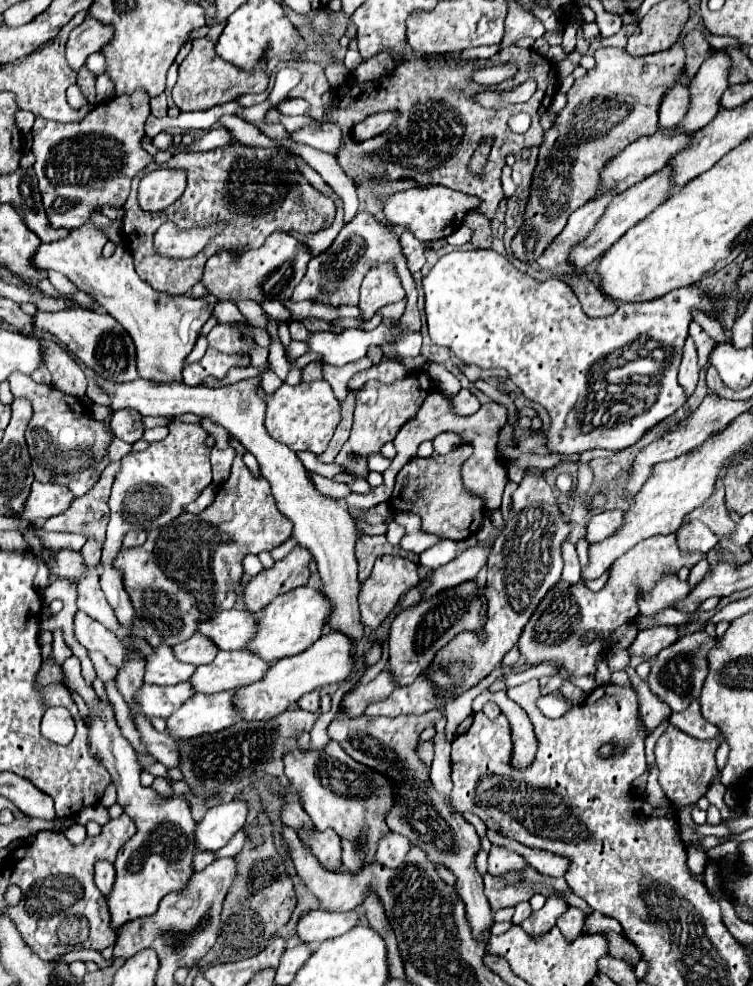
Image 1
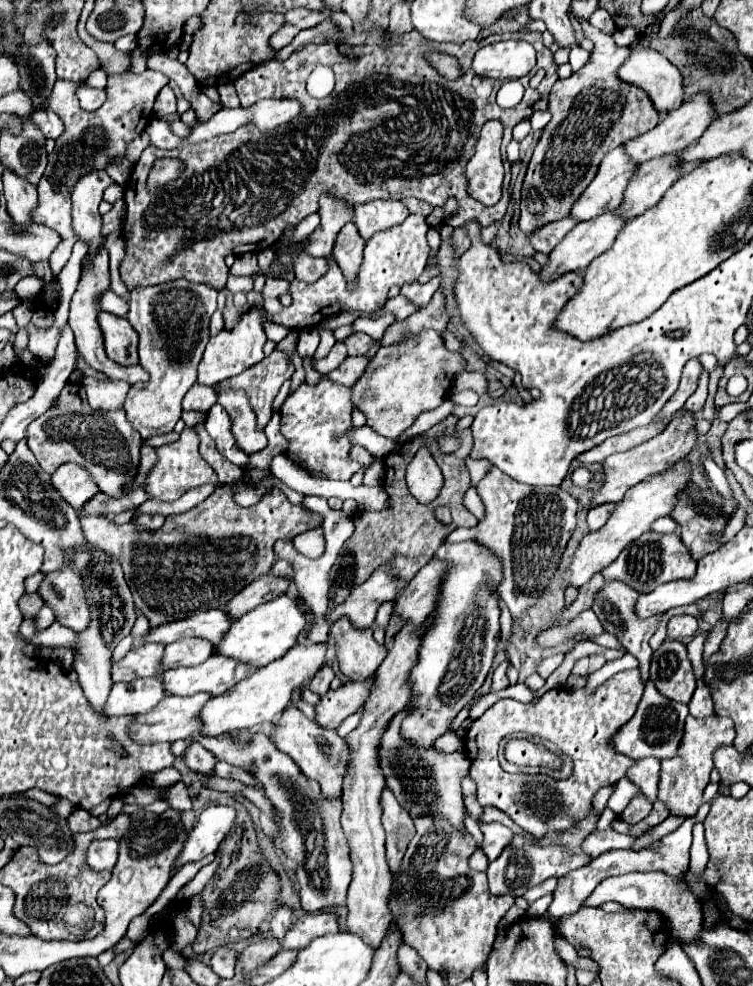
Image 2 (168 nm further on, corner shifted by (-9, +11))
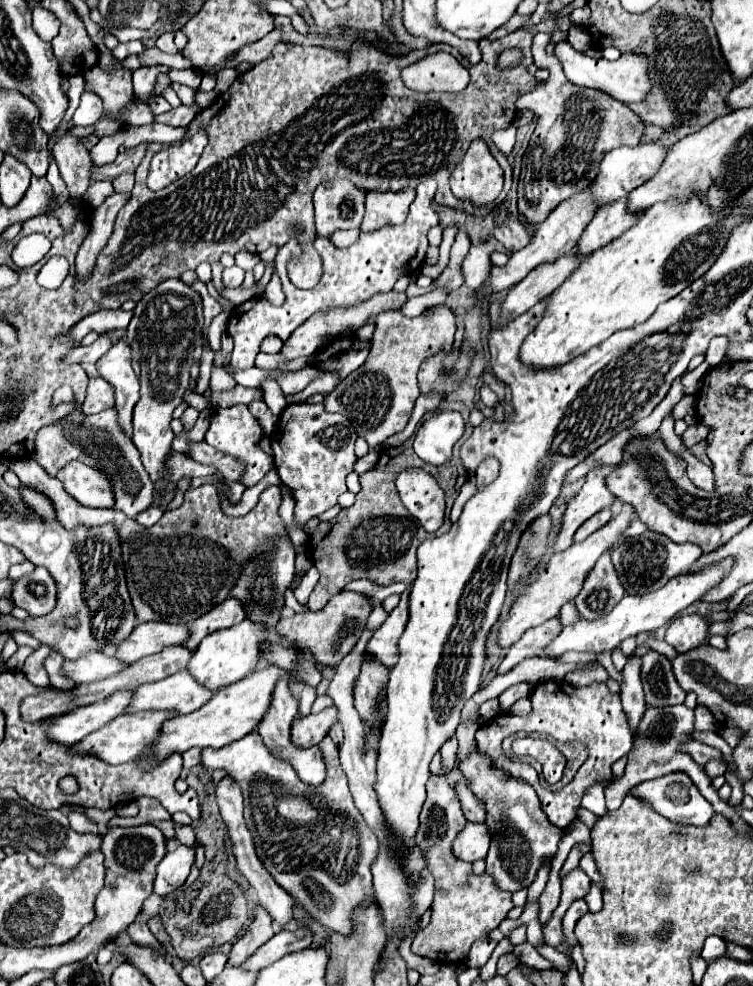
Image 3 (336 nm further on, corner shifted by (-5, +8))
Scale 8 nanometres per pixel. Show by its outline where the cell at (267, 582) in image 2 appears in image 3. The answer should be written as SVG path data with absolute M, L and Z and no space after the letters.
M229 596L225 602L217 604L213 610L209 610L207 614L203 614L201 618L197 618L189 630L191 630L191 638L185 642L187 648L197 648L199 642L213 634L215 630L221 630L221 628L229 628L233 624L239 624L241 620L247 618L247 612L245 612L245 606L241 604L241 600Z

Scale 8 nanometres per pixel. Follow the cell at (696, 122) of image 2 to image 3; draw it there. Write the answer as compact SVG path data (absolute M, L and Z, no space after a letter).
M659 140L659 142L637 144L637 146L633 146L633 148L621 146L621 148L611 150L611 152L603 158L603 162L601 162L601 166L599 166L599 174L597 174L597 178L595 178L593 194L595 194L597 206L603 206L603 204L613 202L613 200L617 200L617 198L623 198L623 196L627 196L633 188L641 186L645 180L649 180L649 178L657 172L657 168L661 168L661 164L663 164L663 160L665 160L667 154L669 154L669 148L665 148L665 146L661 144L661 140Z

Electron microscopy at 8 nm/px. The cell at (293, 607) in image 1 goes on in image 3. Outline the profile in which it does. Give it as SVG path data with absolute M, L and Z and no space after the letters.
M243 620L241 624L205 636L205 640L201 640L201 644L197 646L197 652L193 654L187 668L203 686L207 686L209 690L219 690L221 686L229 686L259 668L259 662L263 660L261 644L267 640L269 640L267 626Z

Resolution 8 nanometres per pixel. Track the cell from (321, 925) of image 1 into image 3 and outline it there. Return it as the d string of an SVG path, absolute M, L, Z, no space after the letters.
M297 928L297 930L281 930L277 932L269 942L265 942L265 946L261 946L245 964L245 970L261 970L269 964L273 964L275 960L279 960L281 956L289 954L289 952L297 952L303 948L309 948L313 942L313 936L309 936L307 928Z

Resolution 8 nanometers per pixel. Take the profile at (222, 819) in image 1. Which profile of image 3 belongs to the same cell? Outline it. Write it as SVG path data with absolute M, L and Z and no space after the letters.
M197 844L193 846L177 846L177 850L167 852L167 856L157 866L157 878L155 878L155 892L159 896L169 896L173 890L177 890L189 876L191 866L195 862Z

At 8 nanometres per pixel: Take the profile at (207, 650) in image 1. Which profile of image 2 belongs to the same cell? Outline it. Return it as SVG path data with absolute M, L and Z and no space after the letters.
M181 639L175 641L173 645L165 647L163 659L161 659L161 669L177 669L177 667L189 667L189 665L199 665L207 657L213 655L213 645L209 641L201 639Z

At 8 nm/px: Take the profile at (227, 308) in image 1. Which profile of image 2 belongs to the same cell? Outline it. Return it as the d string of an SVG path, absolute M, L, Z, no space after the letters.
M269 321L269 325L265 325L265 333L267 333L269 341L279 343L279 341L283 341L283 339L287 337L289 329L285 329L285 327L281 327L281 325L273 325L273 323Z

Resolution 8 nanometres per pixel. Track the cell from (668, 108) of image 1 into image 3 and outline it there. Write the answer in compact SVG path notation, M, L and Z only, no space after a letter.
M567 40L555 42L555 56L559 58L567 78L577 84L577 86L587 86L587 88L597 88L601 92L611 94L613 98L621 102L641 102L647 100L647 94L653 88L653 80L649 78L649 58L641 54L621 54L619 60L611 62L605 58L591 58L585 52L577 52Z

